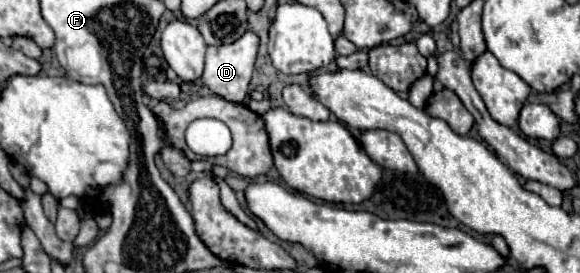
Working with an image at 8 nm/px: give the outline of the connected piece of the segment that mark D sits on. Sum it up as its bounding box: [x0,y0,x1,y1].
[201,31,259,103]

